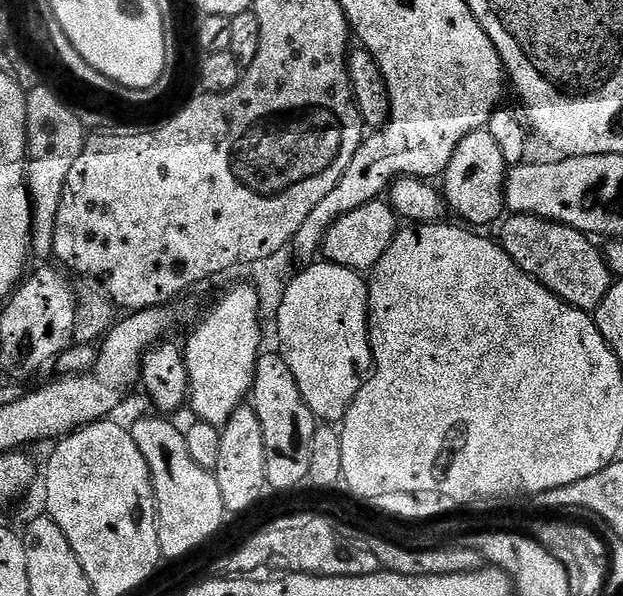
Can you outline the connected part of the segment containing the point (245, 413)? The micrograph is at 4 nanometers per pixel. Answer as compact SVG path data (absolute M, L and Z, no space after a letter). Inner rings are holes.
M241 406L230 414L230 418L220 428L222 447L218 454L216 481L218 490L222 490L222 502L229 513L244 512L263 492L266 492L266 442L262 442L262 422L258 422L258 414L251 406Z

